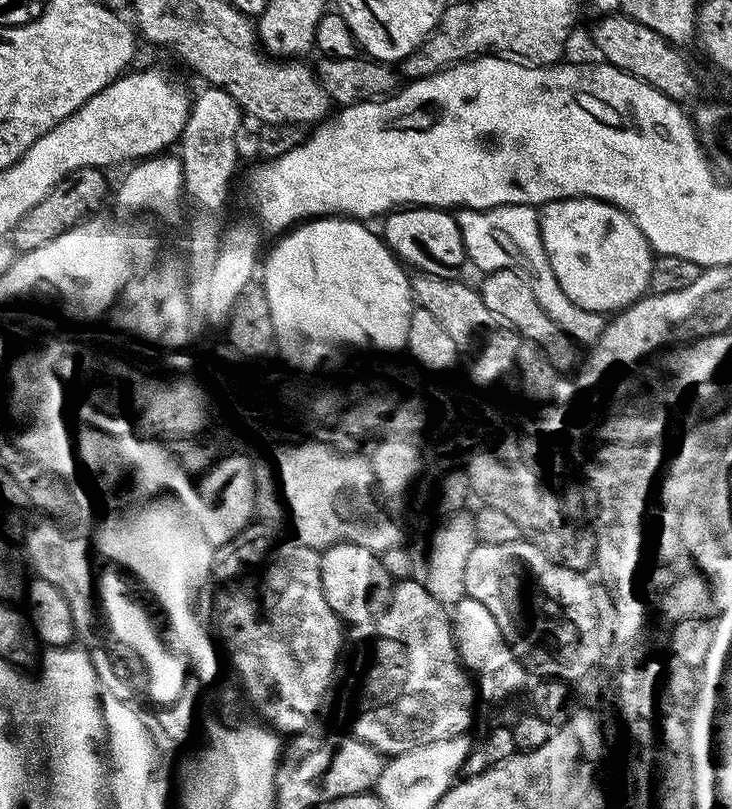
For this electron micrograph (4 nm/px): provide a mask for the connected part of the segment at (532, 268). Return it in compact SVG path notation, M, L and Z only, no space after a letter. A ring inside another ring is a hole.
M507 204L497 208L460 208L455 218L464 245L485 244L484 252L488 255L489 265L513 268L519 276L526 278L534 298L538 300L538 306L576 345L595 344L606 323L605 313L582 310L582 306L570 302L570 298L566 298L566 290L558 286L558 278L554 278L554 270L540 241L540 219L535 207Z

